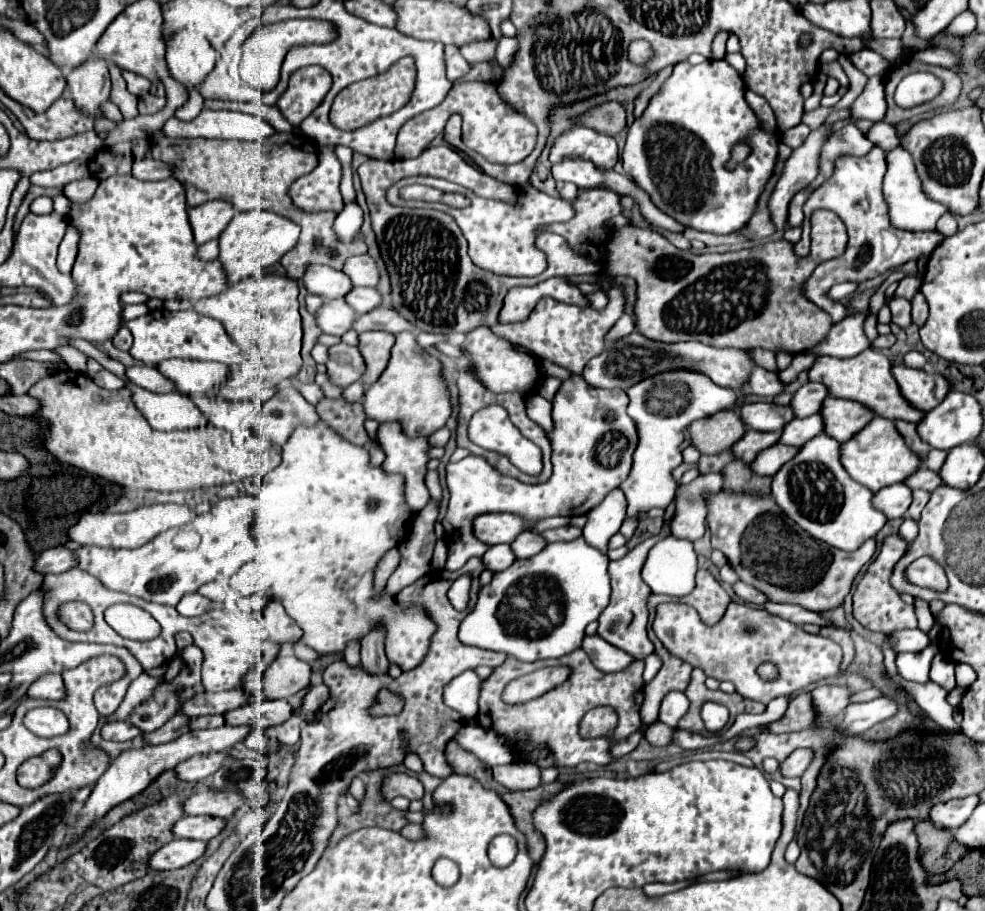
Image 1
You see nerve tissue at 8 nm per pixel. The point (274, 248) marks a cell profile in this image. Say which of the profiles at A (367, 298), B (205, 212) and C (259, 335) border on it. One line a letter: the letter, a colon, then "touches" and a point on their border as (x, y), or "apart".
A: apart
B: touches (226, 225)
C: touches (238, 281)

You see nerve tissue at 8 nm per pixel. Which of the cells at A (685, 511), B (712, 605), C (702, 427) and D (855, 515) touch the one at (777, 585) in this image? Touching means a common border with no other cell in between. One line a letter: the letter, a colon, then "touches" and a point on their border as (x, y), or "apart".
A: touches (705, 502)
B: apart
C: apart
D: touches (810, 533)

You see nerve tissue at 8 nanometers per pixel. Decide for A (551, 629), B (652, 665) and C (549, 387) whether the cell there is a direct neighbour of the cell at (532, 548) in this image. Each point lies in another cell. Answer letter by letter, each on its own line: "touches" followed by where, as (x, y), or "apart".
A: touches (535, 554)
B: apart
C: apart

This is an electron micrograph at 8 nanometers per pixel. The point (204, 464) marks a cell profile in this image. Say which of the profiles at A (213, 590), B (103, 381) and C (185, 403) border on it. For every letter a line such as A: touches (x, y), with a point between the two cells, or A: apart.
A: apart
B: touches (104, 387)
C: touches (147, 420)

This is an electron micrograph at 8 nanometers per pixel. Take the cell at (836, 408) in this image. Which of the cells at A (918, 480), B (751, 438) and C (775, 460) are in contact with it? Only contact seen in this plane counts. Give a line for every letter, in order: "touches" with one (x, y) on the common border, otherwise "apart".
A: apart
B: apart
C: apart

